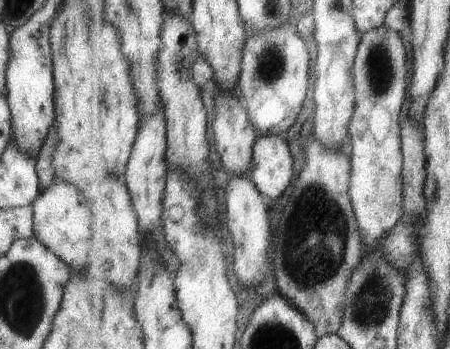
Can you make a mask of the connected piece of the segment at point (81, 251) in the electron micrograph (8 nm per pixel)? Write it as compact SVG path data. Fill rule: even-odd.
M55 181L41 189L31 204L33 239L39 240L51 253L61 258L70 271L81 272L85 269L92 226L89 206L83 194L71 184Z

